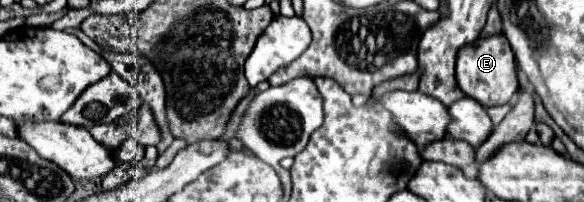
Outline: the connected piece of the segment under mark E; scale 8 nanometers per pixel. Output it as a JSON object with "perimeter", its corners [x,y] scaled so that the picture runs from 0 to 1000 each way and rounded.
{"perimeter":[[[861,173],[820,183],[813,213],[789,233],[789,262],[783,272],[783,421],[800,480],[820,500],[827,530],[872,510],[889,411],[882,371],[882,282],[868,193]]]}

